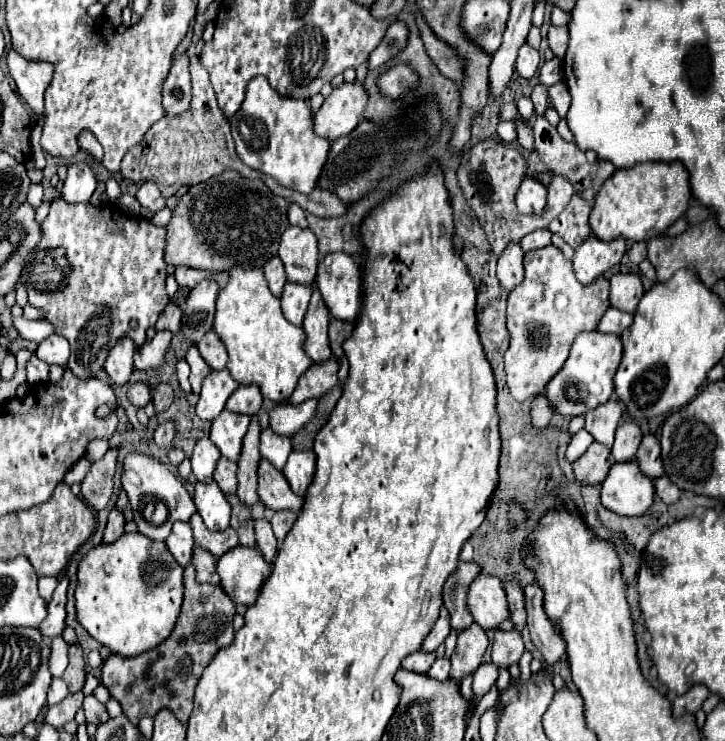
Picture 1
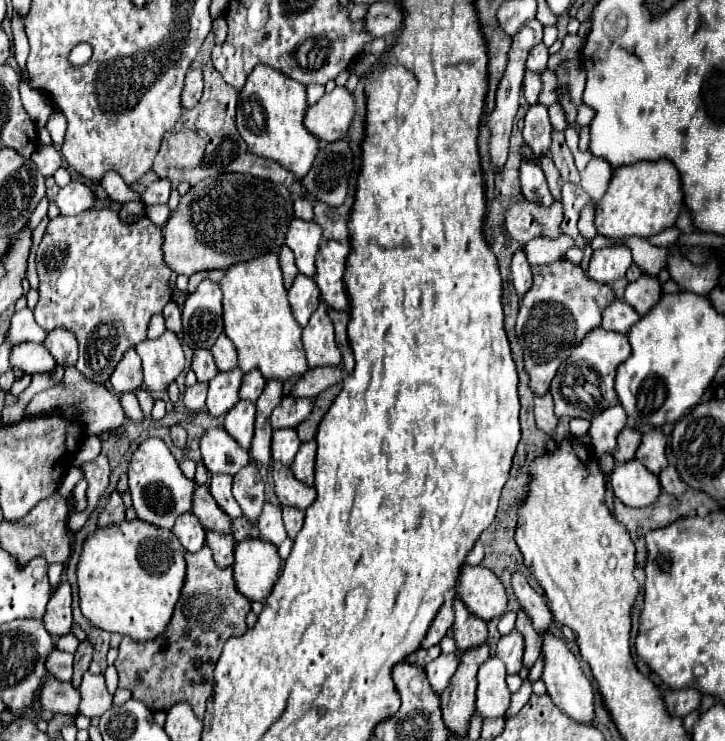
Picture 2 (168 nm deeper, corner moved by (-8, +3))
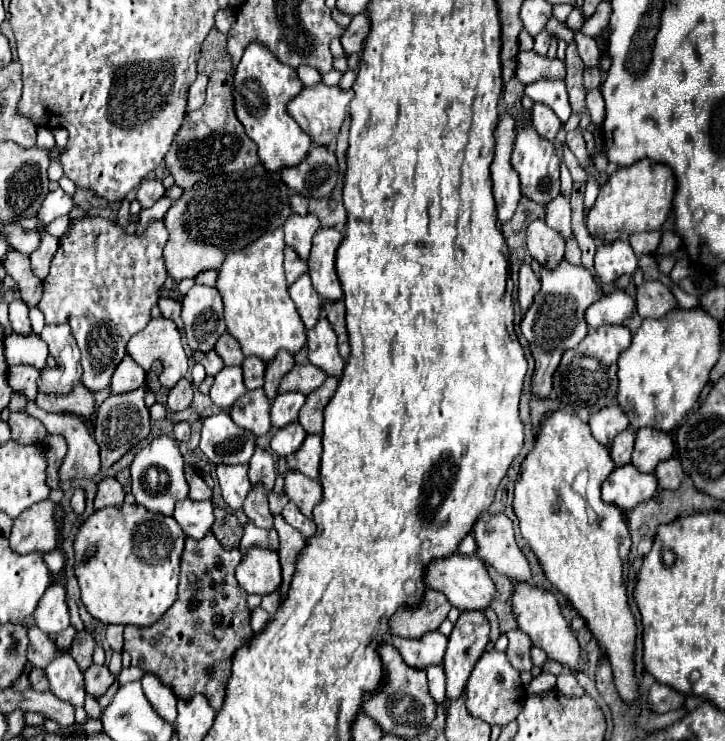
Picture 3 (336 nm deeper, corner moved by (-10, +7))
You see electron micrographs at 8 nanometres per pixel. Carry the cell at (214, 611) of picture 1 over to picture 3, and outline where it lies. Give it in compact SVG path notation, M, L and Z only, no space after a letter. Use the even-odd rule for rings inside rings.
M207 534L199 542L187 538L175 604L151 628L125 626L123 652L129 652L131 666L157 676L177 698L203 694L213 710L219 710L223 704L223 688L231 672L231 654L253 636L247 592L241 592L235 580L239 560L241 552L225 550L213 534Z

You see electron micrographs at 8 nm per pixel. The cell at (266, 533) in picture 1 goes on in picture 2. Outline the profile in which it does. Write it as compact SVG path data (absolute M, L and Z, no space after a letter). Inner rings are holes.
M267 502L263 506L257 528L261 530L261 538L265 538L267 542L273 542L275 546L279 546L287 538L285 526L283 526L283 520L281 520L281 506Z

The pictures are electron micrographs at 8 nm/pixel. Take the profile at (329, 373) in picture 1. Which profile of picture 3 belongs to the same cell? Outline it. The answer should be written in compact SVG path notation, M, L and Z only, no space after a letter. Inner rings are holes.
M295 364L295 368L281 380L281 392L311 394L325 380L327 380L327 374L321 368L313 364Z

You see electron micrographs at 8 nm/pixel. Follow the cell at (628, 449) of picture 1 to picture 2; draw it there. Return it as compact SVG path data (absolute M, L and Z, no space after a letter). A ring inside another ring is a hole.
M625 428L621 432L621 436L617 438L617 448L613 450L613 460L617 460L619 464L633 460L635 452L639 448L639 442L641 442L641 432L633 430L633 428Z

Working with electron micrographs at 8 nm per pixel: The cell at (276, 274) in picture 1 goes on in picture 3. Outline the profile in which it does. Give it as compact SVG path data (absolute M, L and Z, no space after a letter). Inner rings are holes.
M285 248L285 274L287 274L287 284L293 284L299 276L307 272L307 262L301 260L293 248Z

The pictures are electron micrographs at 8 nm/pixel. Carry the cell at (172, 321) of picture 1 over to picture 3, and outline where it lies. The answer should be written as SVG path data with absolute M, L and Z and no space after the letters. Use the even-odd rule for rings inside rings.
M161 300L159 302L159 308L163 312L165 318L171 318L179 330L183 330L183 320L181 320L181 304L177 300Z

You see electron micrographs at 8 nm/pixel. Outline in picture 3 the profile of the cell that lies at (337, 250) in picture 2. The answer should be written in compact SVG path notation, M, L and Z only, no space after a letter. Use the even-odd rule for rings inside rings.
M321 228L315 234L311 256L309 256L309 276L315 290L325 300L341 300L343 290L335 272L337 248L343 240L343 234L335 228Z

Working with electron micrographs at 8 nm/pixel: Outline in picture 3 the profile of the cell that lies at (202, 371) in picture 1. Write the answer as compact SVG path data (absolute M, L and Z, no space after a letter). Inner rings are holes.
M211 350L211 352L207 352L207 354L201 354L201 358L197 358L197 360L205 366L207 376L215 376L215 374L225 366L223 360L217 356L215 350Z

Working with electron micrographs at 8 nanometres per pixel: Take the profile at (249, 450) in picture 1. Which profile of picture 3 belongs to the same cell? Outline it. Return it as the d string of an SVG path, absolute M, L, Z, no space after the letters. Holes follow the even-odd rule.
M279 352L279 356L275 356L275 360L271 360L271 364L267 364L267 372L265 372L265 394L269 398L269 402L273 402L279 396L279 384L283 380L283 376L295 366L295 360L289 352Z

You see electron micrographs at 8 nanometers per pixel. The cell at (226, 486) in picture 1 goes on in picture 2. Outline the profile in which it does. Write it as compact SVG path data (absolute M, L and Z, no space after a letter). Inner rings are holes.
M249 464L233 476L233 496L239 502L243 516L255 524L265 504L265 482L257 466Z

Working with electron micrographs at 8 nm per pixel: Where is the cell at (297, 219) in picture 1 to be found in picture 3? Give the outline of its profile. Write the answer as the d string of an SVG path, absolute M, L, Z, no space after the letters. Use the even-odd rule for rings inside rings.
M293 194L293 196L291 196L291 208L293 208L293 212L297 212L297 214L303 216L303 214L309 212L309 202L307 202L305 196Z

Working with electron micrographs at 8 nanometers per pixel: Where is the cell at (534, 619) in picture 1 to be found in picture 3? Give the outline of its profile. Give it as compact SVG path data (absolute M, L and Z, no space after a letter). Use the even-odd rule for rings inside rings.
M505 514L481 516L473 528L477 554L515 584L533 584L531 570L515 544L513 524Z

